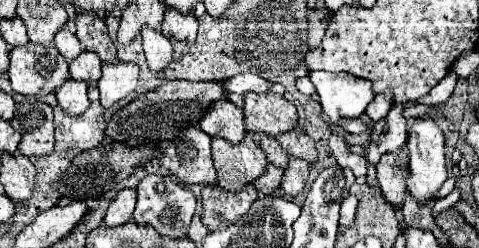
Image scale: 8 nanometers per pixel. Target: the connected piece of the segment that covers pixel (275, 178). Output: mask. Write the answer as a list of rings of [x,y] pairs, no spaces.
[[[275,164],[265,166],[265,172],[253,180],[253,186],[257,188],[259,194],[275,194],[279,188],[279,178],[283,176],[283,170],[279,170]]]

